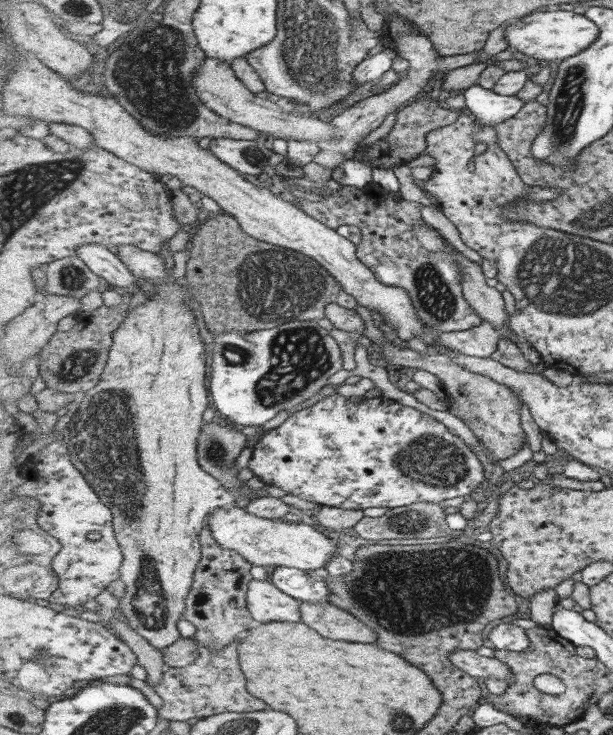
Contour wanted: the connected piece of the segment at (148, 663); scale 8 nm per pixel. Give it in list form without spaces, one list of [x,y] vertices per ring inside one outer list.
[[[113,619],[113,630],[121,640],[137,654],[138,664],[146,671],[146,678],[152,688],[159,687],[163,674],[170,667],[163,660],[163,654],[142,634],[137,633],[129,621]]]

